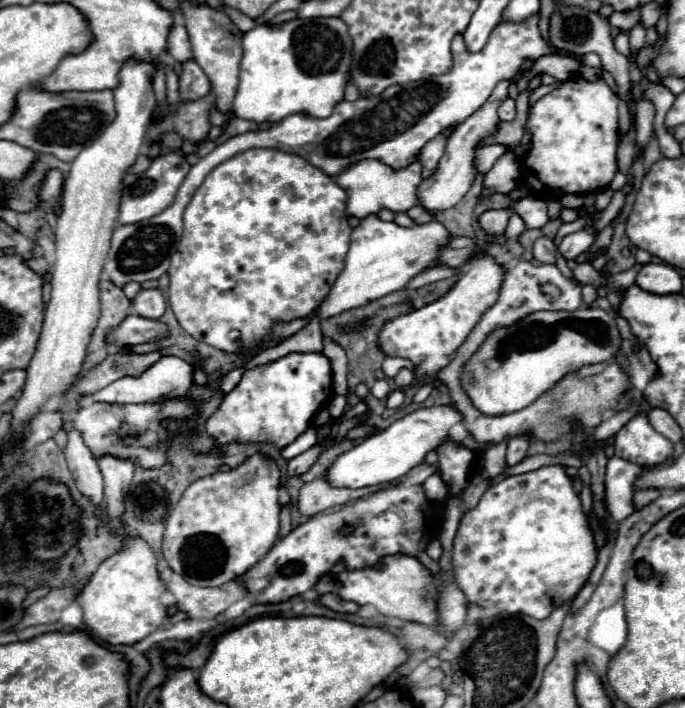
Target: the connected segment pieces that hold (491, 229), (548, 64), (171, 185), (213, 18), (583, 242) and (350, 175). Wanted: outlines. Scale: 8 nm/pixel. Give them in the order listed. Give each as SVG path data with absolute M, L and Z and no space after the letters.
M508 208L508 210L490 210L490 212L480 216L480 226L488 234L502 234L506 230L510 214L512 214L512 208Z
M548 54L548 56L542 56L536 60L534 64L534 70L530 74L526 74L520 82L518 82L518 90L524 92L526 86L528 86L528 80L538 74L538 72L544 72L544 74L550 74L554 76L556 80L568 80L568 78L574 78L578 74L578 68L580 68L580 60L576 58L570 58L570 56L562 56L562 54Z
M168 152L164 156L158 156L146 172L126 174L122 180L122 198L116 224L134 224L152 218L154 214L158 214L158 210L166 210L166 206L170 206L170 202L174 200L174 194L178 192L178 186L182 184L182 178L186 178L188 170L190 164L180 154Z
M186 6L186 10L182 10L182 16L190 36L194 60L198 60L198 64L210 78L218 110L228 112L232 108L234 90L238 86L238 66L242 58L242 32L234 26L234 22L224 12L214 10L210 6Z
M580 230L580 232L574 232L574 234L568 234L562 244L560 244L560 252L566 260L574 260L576 256L584 254L596 240L596 234L588 232L588 230Z
M356 162L344 168L336 178L336 184L346 192L346 212L356 218L366 218L366 214L378 214L378 210L388 208L392 212L406 212L418 202L414 202L414 190L418 188L418 162L410 170L394 170L382 162Z

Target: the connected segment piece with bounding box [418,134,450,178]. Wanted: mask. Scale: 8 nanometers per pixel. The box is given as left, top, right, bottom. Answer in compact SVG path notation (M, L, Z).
M442 134L442 138L434 138L434 142L428 142L422 152L420 152L420 166L422 166L422 178L430 178L436 168L438 168L438 160L444 154L444 146L446 146L446 138L450 134Z

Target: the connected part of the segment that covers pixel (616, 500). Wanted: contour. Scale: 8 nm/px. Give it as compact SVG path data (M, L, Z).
M612 456L606 464L606 508L610 518L618 524L634 512L630 482L634 482L634 474L638 474L638 464Z

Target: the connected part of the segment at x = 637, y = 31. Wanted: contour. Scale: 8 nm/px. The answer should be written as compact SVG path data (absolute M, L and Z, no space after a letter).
M634 26L630 30L630 48L632 48L632 54L636 54L644 44L646 44L646 28L644 26Z

